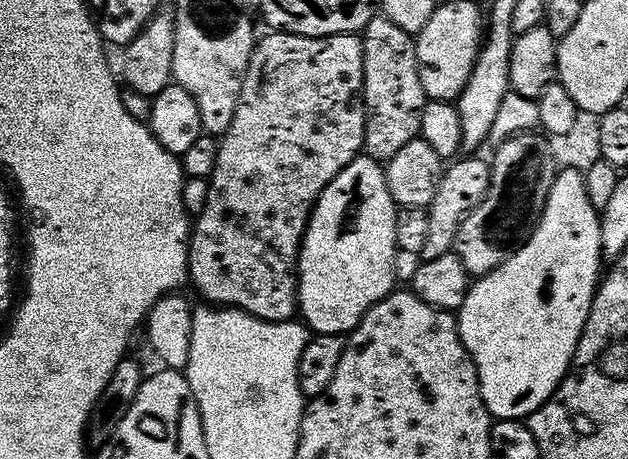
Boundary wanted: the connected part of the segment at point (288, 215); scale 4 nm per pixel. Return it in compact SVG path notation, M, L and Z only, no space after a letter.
M268 31L252 47L250 63L242 79L242 91L238 91L238 107L234 107L234 119L230 127L218 141L217 159L208 180L206 205L200 214L194 217L190 225L188 238L188 281L201 293L205 302L214 306L232 306L248 312L260 320L291 321L298 313L296 278L300 260L300 244L304 238L304 229L308 226L308 217L312 206L316 204L320 193L332 182L334 175L342 171L358 156L364 147L364 56L362 40L354 33L339 33L325 37L307 37L297 33Z

